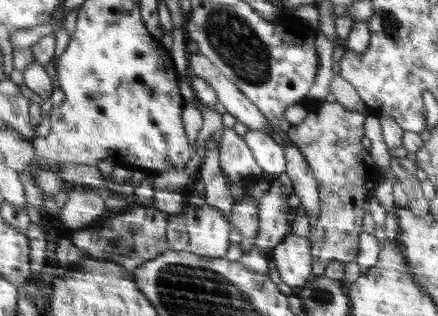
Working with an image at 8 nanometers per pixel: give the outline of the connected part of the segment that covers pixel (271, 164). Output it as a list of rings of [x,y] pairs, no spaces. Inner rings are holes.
[[[248,130],[243,139],[264,175],[274,176],[285,172],[284,147],[277,144],[271,135],[257,130]]]

